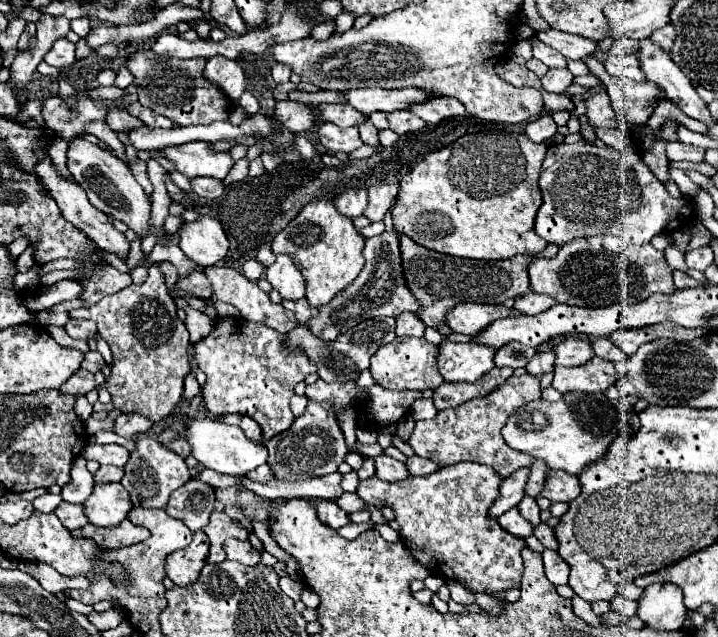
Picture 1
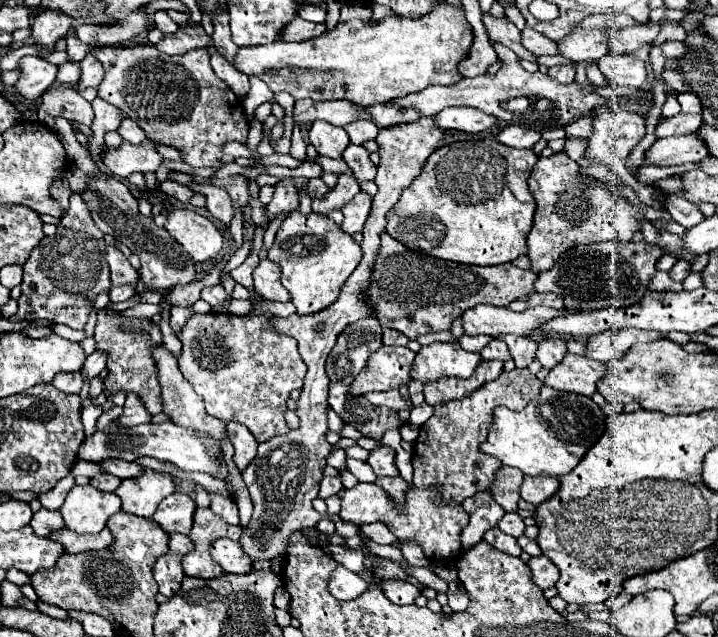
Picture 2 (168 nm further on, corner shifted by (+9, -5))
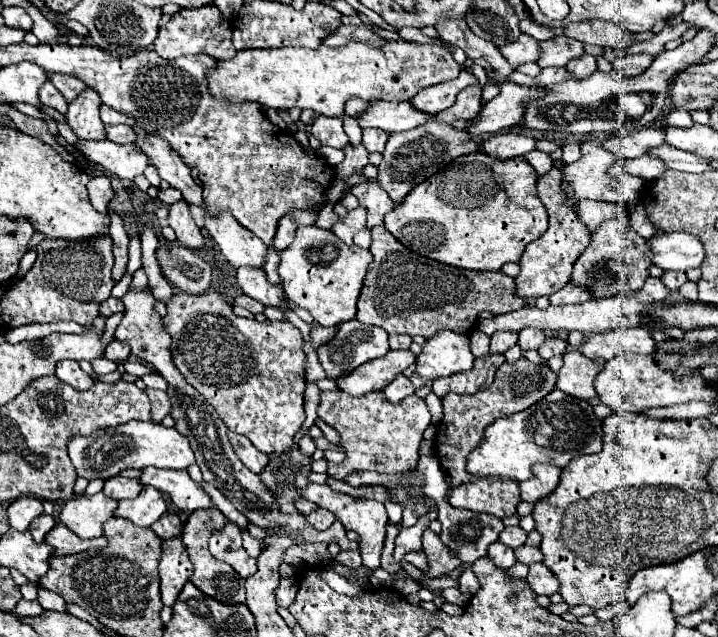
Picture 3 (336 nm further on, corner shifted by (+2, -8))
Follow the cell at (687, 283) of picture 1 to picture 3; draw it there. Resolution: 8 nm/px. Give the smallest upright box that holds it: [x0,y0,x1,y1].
[629,276,671,304]

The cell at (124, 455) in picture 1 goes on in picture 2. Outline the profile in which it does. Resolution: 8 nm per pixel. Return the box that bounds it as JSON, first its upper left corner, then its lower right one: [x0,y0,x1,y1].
[98,461,142,479]

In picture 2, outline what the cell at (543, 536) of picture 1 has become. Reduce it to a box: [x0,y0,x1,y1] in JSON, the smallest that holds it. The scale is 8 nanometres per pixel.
[518,535,542,557]

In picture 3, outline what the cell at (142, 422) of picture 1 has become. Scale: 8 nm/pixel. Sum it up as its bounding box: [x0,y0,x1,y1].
[145,388,171,422]

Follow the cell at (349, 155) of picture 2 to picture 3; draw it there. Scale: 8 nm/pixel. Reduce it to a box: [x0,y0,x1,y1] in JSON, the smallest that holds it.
[349,180,395,228]

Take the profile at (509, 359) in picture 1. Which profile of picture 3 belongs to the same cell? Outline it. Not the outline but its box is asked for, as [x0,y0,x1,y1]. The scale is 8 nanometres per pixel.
[491,332,517,354]

